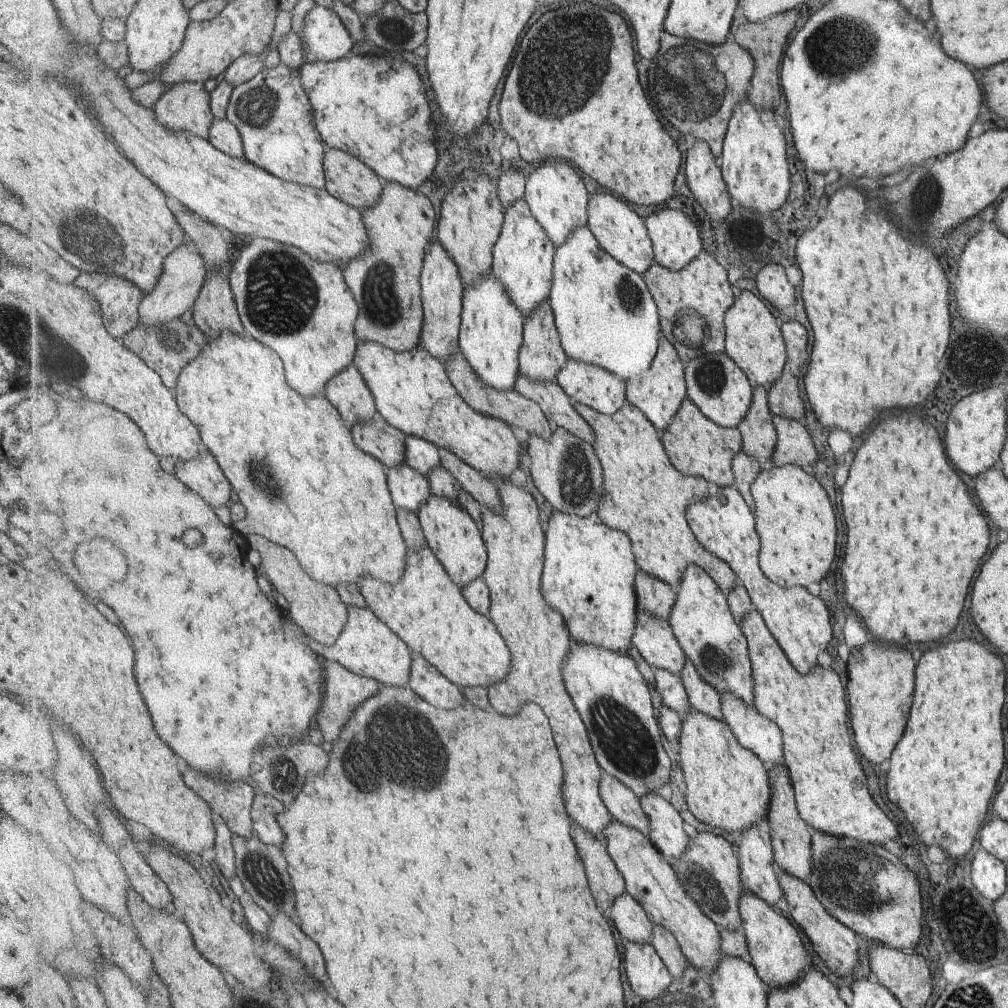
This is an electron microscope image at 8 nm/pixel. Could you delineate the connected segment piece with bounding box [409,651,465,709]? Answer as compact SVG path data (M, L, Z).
M412 653L412 671L409 687L421 698L442 709L457 708L465 700L459 686L450 681L438 668L419 654Z

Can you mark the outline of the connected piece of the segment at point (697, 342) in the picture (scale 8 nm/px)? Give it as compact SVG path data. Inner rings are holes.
M703 250L695 260L678 271L654 262L643 276L660 312L662 334L673 343L685 364L705 353L722 353L726 350L725 317L733 303L736 302L738 292L729 280L728 271L719 264L719 260L715 256Z

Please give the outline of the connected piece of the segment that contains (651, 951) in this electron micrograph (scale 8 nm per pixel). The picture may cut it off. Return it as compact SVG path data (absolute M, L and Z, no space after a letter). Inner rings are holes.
M622 940L625 970L639 999L653 1000L667 992L673 976L657 949L645 941Z

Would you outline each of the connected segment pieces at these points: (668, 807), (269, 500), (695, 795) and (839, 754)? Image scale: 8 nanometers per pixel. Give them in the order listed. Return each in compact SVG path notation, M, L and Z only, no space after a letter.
M656 792L640 798L644 811L648 813L650 820L649 837L658 849L671 860L681 856L691 840L683 828L684 818L663 796Z
M226 328L221 331L221 334L216 339L209 339L207 348L201 351L200 355L181 371L175 392L179 408L200 429L203 448L211 451L213 456L216 456L217 462L232 482L234 492L248 508L246 518L242 521L234 521L231 526L245 537L263 535L270 541L291 549L297 555L303 568L312 577L323 583L333 586L337 586L340 582L359 585L360 578L368 576L396 583L403 576L409 548L398 520L399 508L394 503L394 500L391 500L392 493L389 490L389 486L387 486L385 466L376 456L366 453L356 443L352 429L344 419L341 411L325 394L306 397L293 390L293 387L288 383L284 360L281 360L277 352L273 352L269 346L265 346L259 340L255 340L255 337L249 338L249 336L244 337L241 333Z
M692 706L689 714L683 718L681 734L678 740L679 748L676 758L680 760L682 767L682 776L681 780L686 783L686 799L691 809L691 812L700 820L715 828L723 828L727 832L729 830L743 832L747 827L750 827L752 824L760 823L763 819L768 818L768 812L770 809L771 799L772 799L772 784L770 783L769 770L766 768L764 761L761 760L760 756L757 756L752 750L745 748L740 740L736 737L736 734L733 732L733 729L727 724L725 720L719 720L715 717L709 716L700 710L697 710Z
M757 609L748 612L739 623L750 646L754 674L754 705L761 714L775 721L784 733L784 763L790 768L800 815L813 830L817 829L826 834L854 838L876 845L883 844L885 838L891 840L897 834L895 824L889 822L889 818L885 818L885 814L875 806L873 796L869 794L867 776L863 772L863 766L859 764L861 755L855 752L854 736L851 736L847 724L847 720L850 720L850 708L847 706L847 694L841 676L835 670L824 668L818 663L808 673L799 672Z

